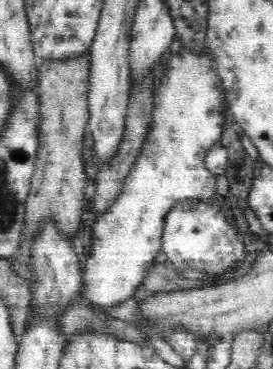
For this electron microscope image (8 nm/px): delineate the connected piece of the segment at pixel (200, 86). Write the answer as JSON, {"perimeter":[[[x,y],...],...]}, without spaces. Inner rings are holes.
{"perimeter":[[[189,51],[179,53],[163,79],[163,85],[159,89],[159,101],[153,105],[148,122],[146,137],[141,145],[138,157],[133,166],[130,167],[129,174],[114,204],[101,213],[97,223],[93,225],[93,253],[87,259],[85,267],[85,291],[83,297],[95,307],[113,307],[125,299],[131,297],[135,287],[139,287],[141,279],[145,273],[151,269],[151,259],[159,257],[162,249],[164,222],[168,219],[171,209],[181,201],[181,199],[209,201],[215,193],[214,173],[207,171],[207,166],[203,159],[213,146],[219,146],[219,137],[223,135],[225,129],[225,119],[231,115],[226,105],[226,91],[224,83],[217,76],[217,67],[213,60],[213,54],[193,55]]]}

